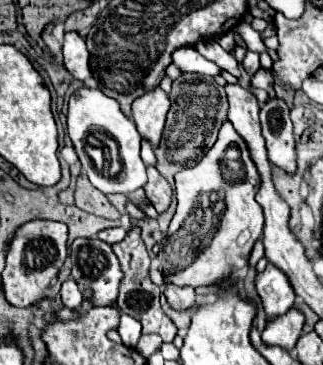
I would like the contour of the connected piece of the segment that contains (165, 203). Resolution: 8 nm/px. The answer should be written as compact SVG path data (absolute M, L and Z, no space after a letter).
M149 166L149 168L147 168L147 176L149 176L149 180L147 180L147 184L143 186L143 188L145 188L145 194L149 196L149 200L151 200L151 204L155 206L155 210L157 210L159 214L163 214L163 212L169 208L169 204L171 204L173 190L171 190L169 182L159 174L157 168Z

